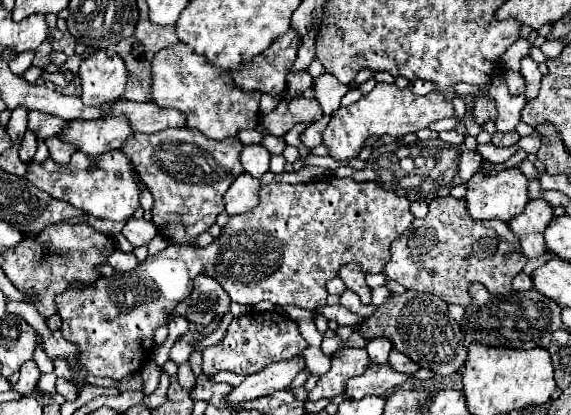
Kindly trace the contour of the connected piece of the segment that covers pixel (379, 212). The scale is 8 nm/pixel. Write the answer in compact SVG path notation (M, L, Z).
M317 179L309 183L283 185L271 183L261 187L261 203L241 215L231 215L217 237L207 247L193 245L169 245L157 255L149 255L137 265L137 269L111 277L101 275L97 281L83 285L73 283L67 291L55 297L57 313L63 321L63 337L77 343L81 351L81 363L89 367L95 377L123 379L129 373L141 369L143 359L153 349L153 333L157 327L167 325L173 309L187 297L187 287L193 285L197 275L209 275L217 279L229 293L231 301L243 305L257 305L259 301L271 301L273 305L295 305L307 311L315 311L325 305L327 283L339 273L345 263L357 261L365 273L381 273L389 261L389 245L413 223L409 211L411 201L381 189L377 183L357 183L353 179Z

